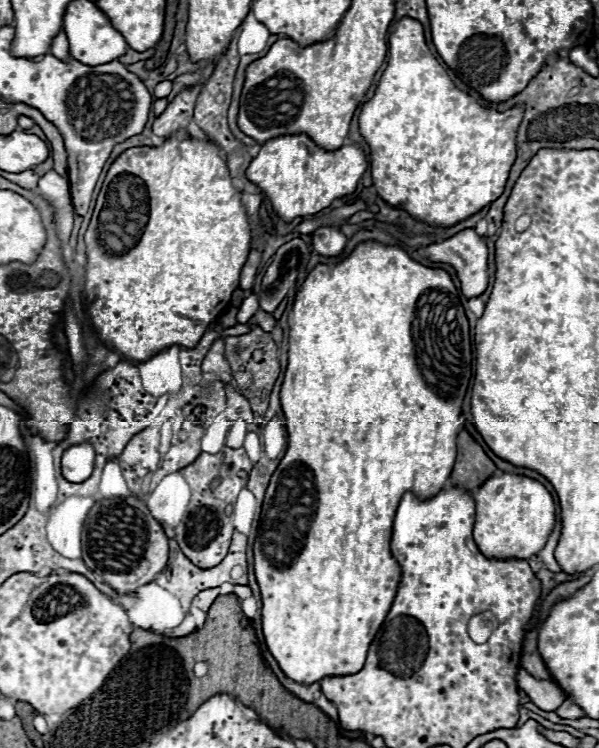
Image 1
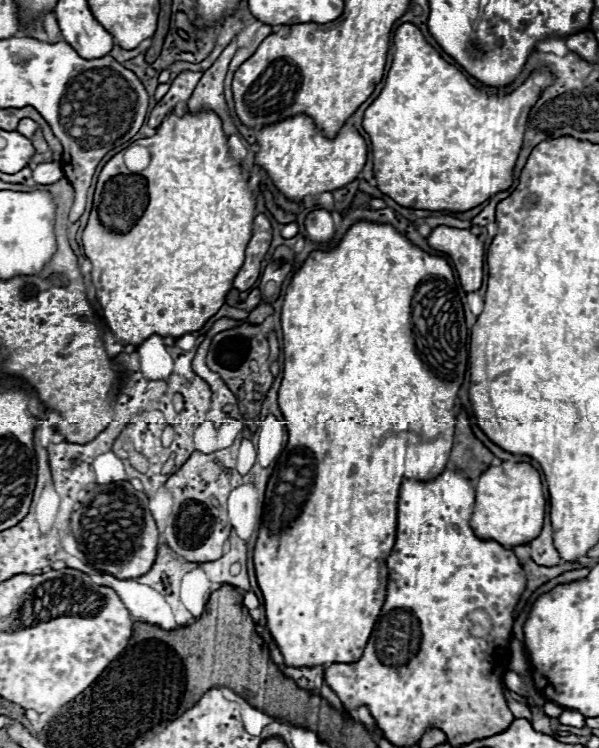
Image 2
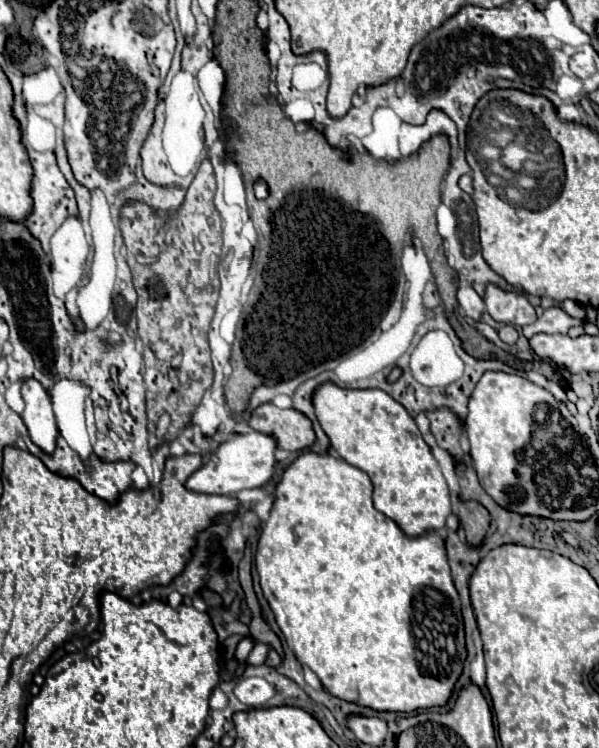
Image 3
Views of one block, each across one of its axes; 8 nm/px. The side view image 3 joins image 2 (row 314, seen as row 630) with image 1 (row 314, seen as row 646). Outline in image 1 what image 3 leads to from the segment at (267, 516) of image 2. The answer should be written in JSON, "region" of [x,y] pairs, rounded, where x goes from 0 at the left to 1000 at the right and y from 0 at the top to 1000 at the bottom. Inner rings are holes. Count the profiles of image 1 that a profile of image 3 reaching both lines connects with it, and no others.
{"region":[[[628,324],[598,326],[598,332],[558,358],[531,353],[504,385],[494,393],[491,412],[481,422],[484,452],[481,452],[481,492],[467,524],[471,551],[481,575],[481,599],[467,615],[461,631],[444,655],[437,695],[424,725],[424,765],[437,794],[437,845],[444,864],[471,898],[497,914],[538,912],[538,906],[564,901],[594,901],[611,885],[611,872],[624,850],[631,848],[644,821],[658,805],[671,759],[651,738],[654,695],[674,658],[691,658],[701,668],[725,666],[745,647],[758,618],[761,618],[761,583],[771,553],[771,535],[785,508],[788,468],[785,468],[785,439],[768,404],[765,388],[748,364],[735,358],[711,358],[691,350],[674,334],[661,329],[634,329]]]}

